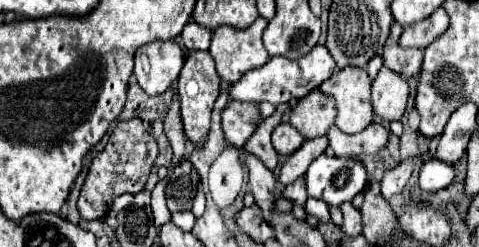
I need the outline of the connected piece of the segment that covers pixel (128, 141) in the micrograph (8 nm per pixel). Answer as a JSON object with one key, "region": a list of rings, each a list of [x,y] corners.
{"region":[[[134,117],[128,121],[118,121],[116,129],[112,131],[106,147],[92,159],[92,165],[88,169],[88,177],[84,181],[84,187],[80,191],[78,199],[78,211],[82,219],[104,219],[108,211],[112,209],[112,201],[118,195],[124,193],[138,193],[144,189],[148,175],[152,171],[152,165],[156,161],[158,147],[152,133],[146,129],[144,121]]]}

